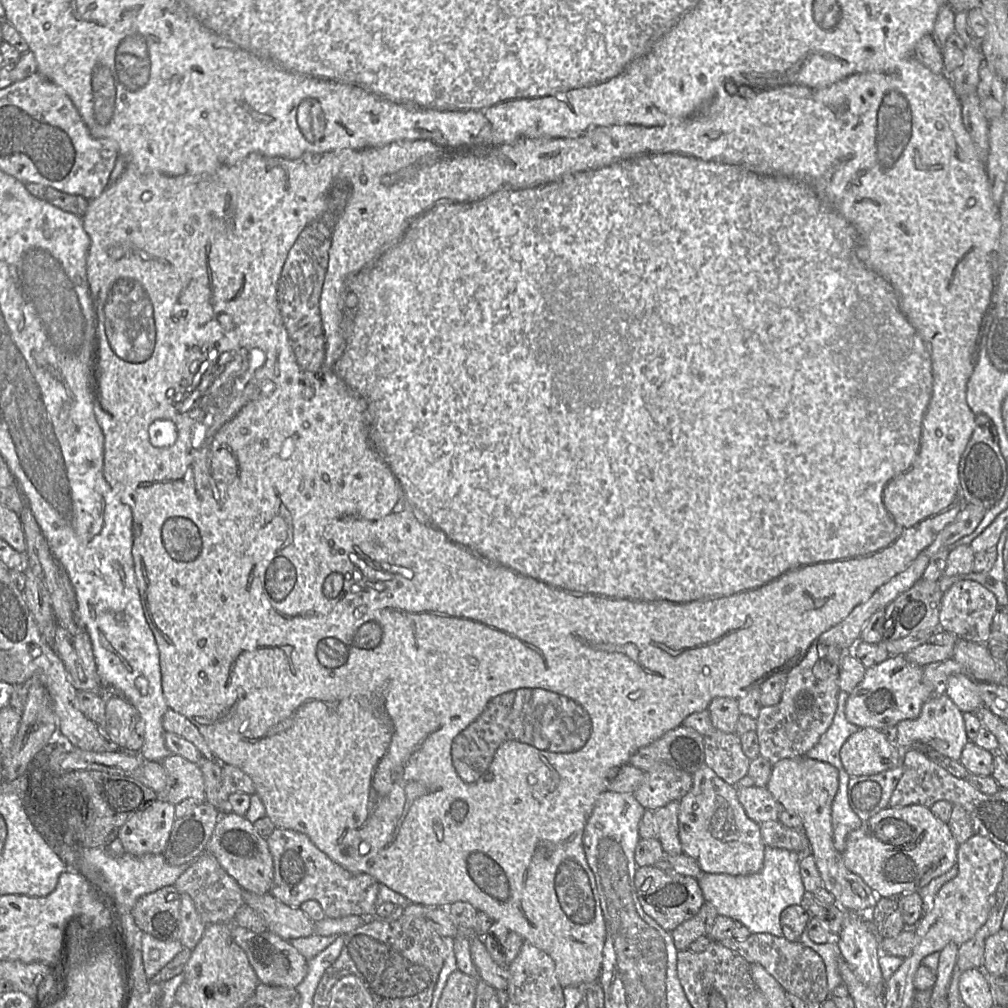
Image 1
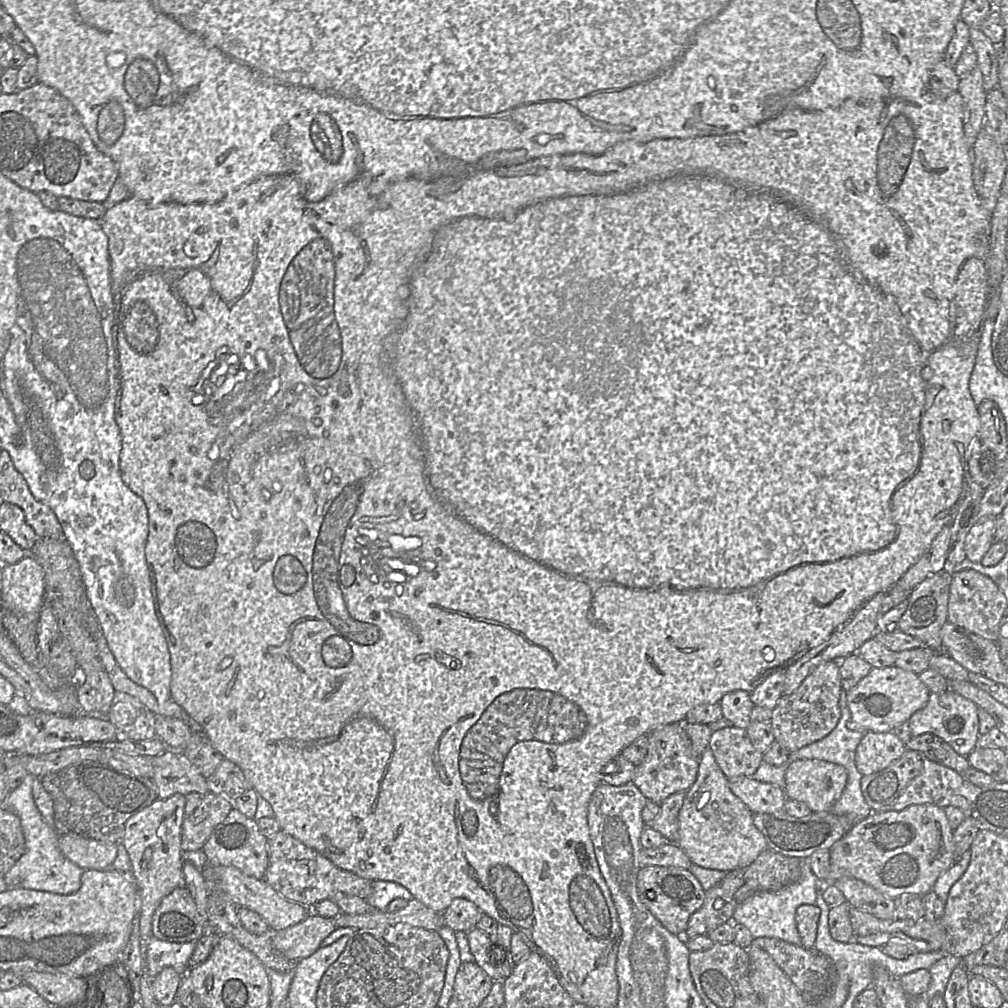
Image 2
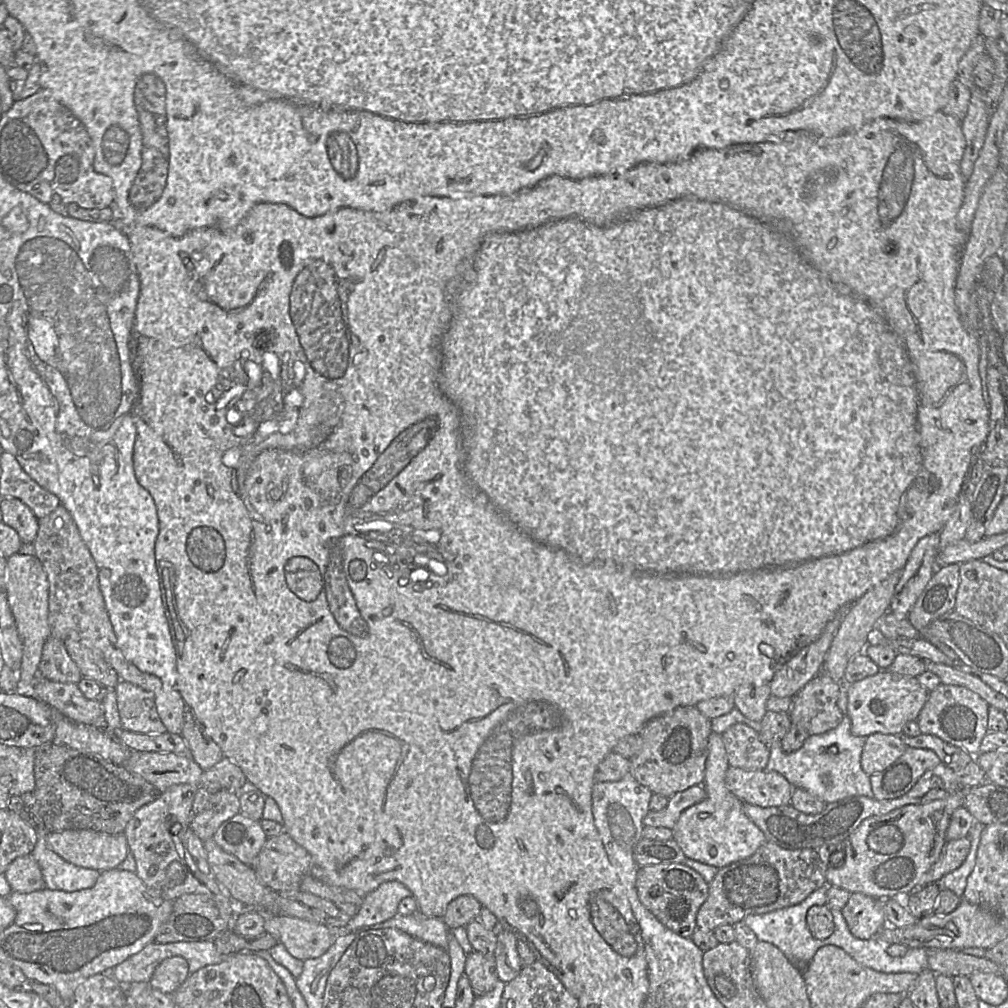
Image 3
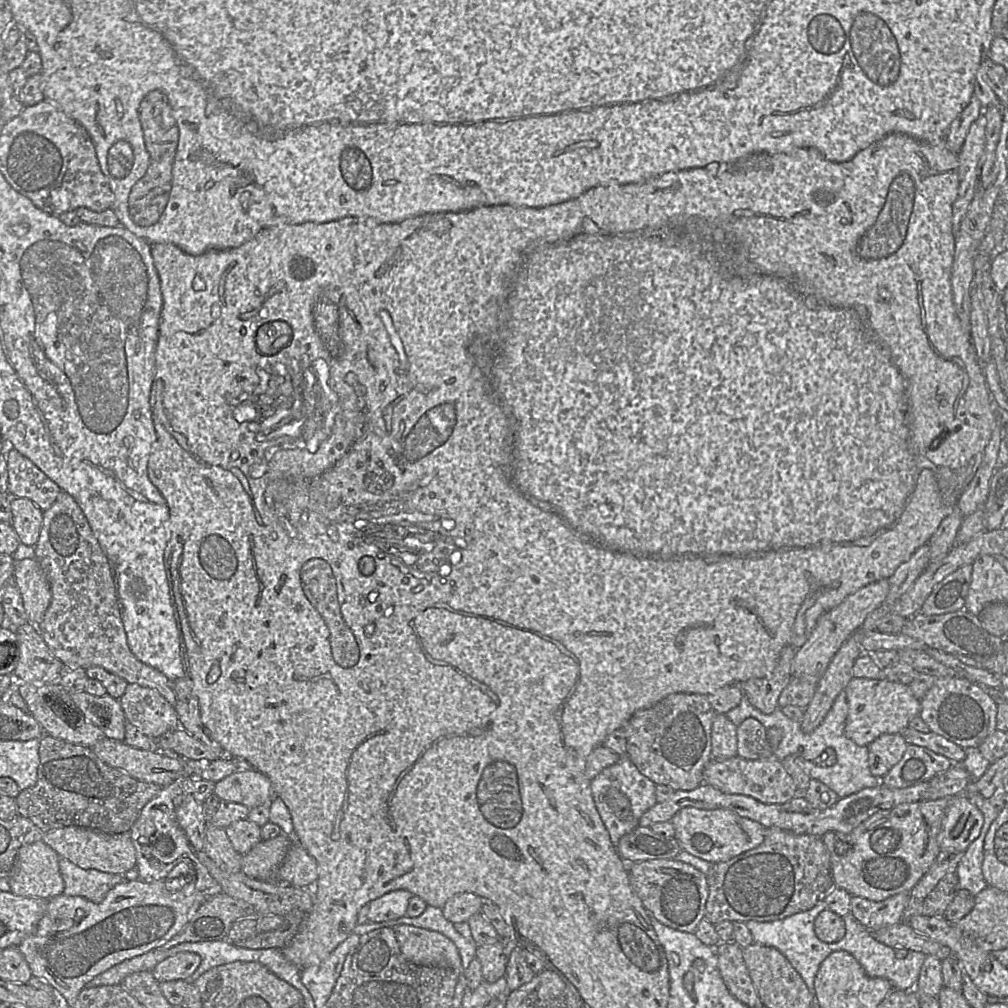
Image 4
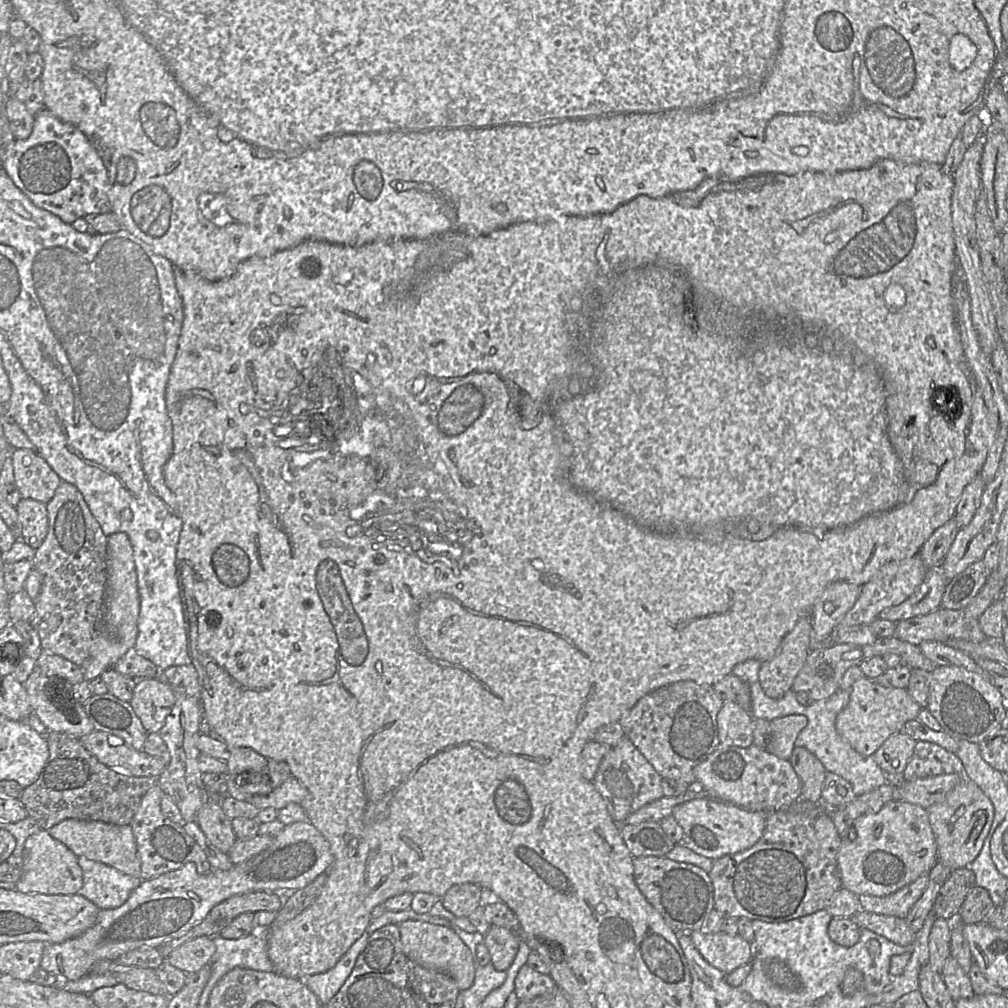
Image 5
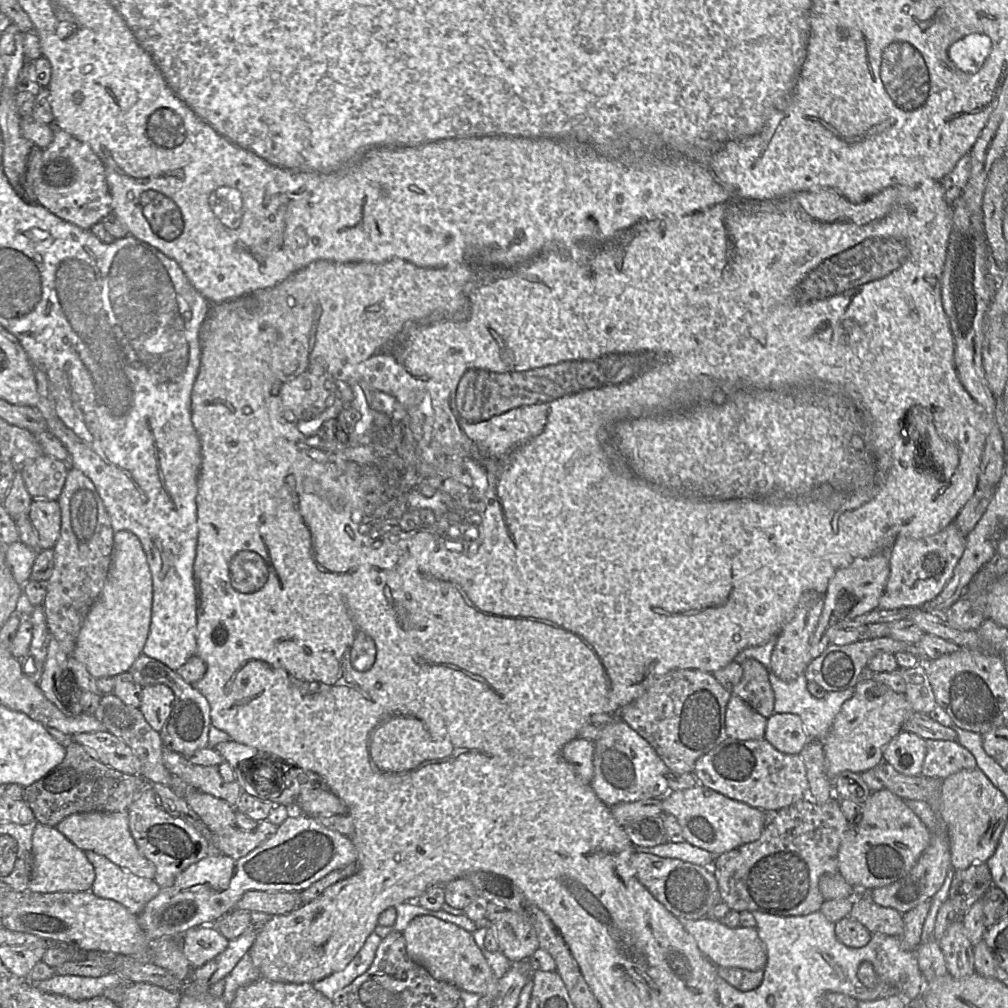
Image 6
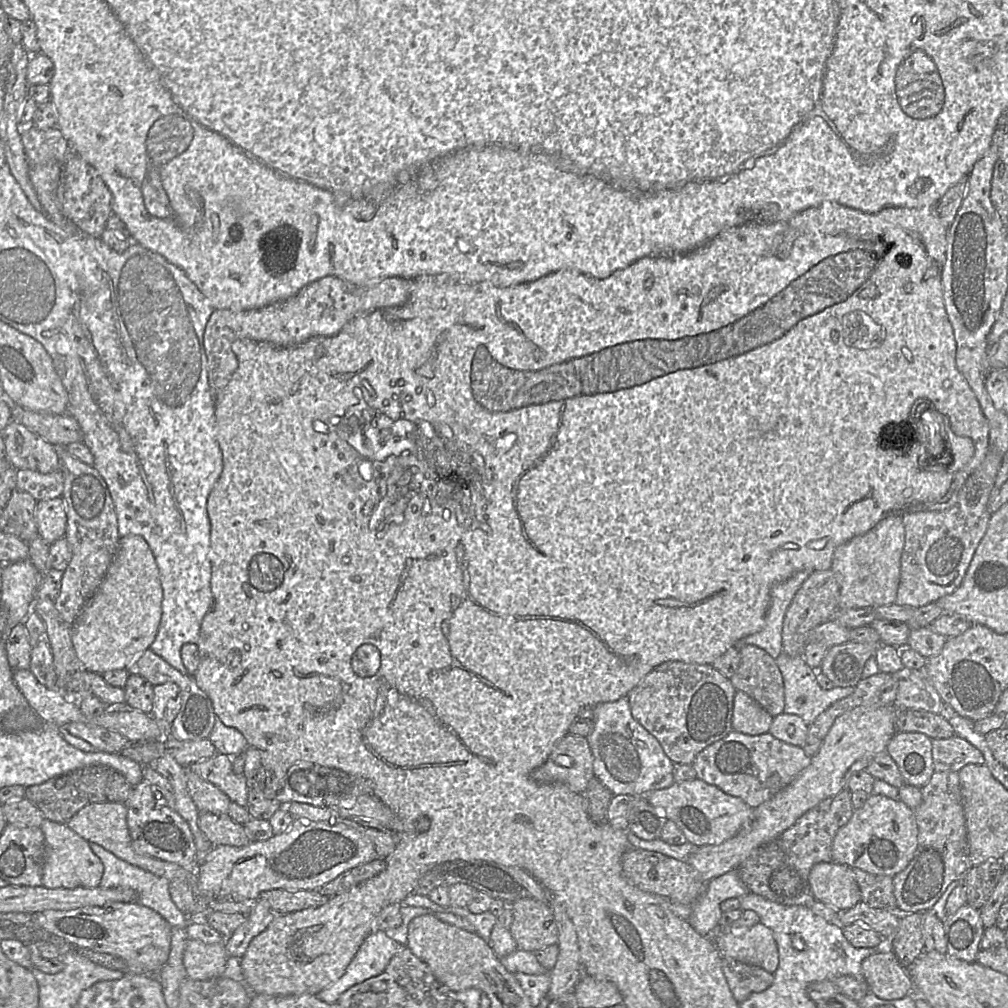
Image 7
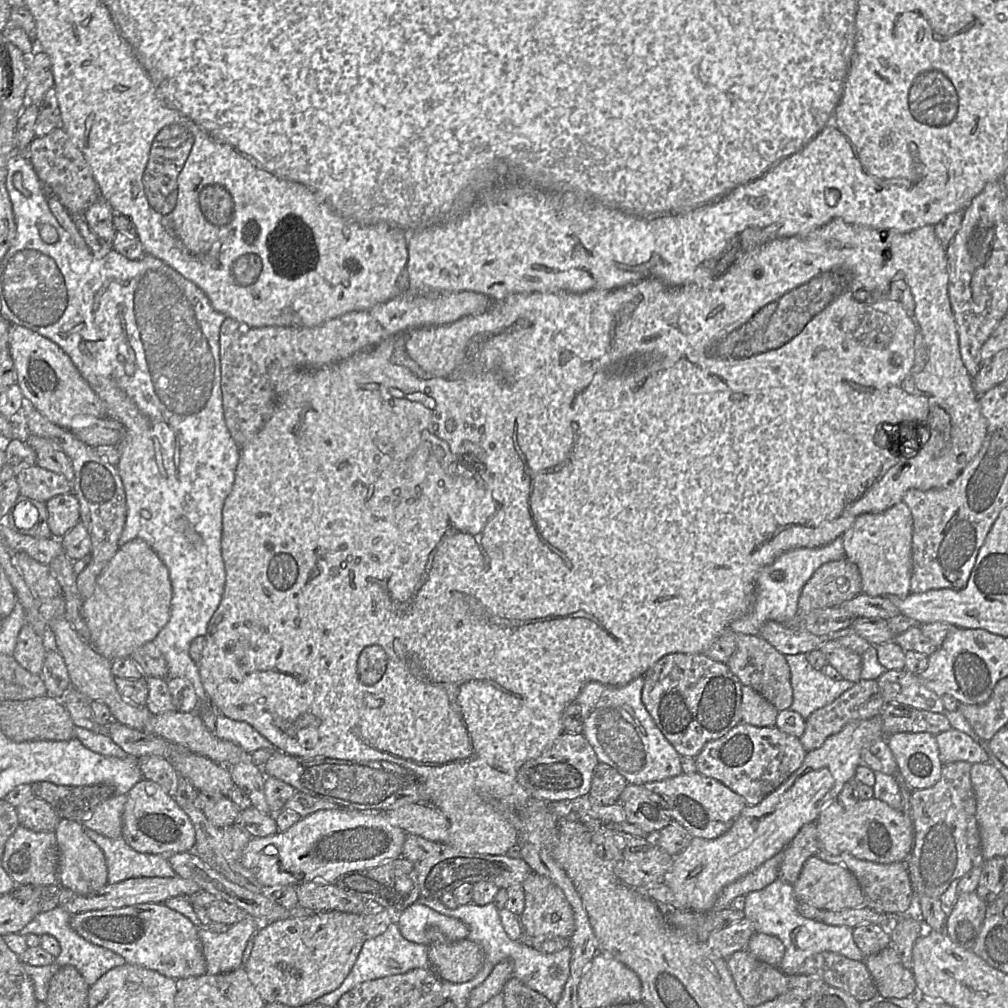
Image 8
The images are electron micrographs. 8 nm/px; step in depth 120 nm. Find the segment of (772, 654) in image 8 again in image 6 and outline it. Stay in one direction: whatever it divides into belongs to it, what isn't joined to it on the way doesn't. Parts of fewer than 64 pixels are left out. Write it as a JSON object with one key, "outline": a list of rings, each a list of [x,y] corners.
{"outline":[[[749,658],[742,663],[743,675],[732,690],[753,710],[765,718],[774,714],[775,695],[771,687],[770,671],[759,661]]]}

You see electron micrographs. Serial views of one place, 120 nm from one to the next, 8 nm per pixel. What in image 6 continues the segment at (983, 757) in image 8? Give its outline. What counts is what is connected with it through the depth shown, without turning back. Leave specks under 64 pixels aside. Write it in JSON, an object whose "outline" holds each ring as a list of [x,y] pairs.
{"outline":[[[926,739],[926,755],[921,775],[930,778],[946,779],[965,769],[977,767],[973,754],[958,741]]]}

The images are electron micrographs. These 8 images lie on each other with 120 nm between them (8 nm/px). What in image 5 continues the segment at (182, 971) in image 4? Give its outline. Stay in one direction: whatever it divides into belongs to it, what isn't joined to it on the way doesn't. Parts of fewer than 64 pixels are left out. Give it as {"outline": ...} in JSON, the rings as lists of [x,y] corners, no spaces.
{"outline":[[[199,936],[173,950],[165,961],[186,974],[191,974],[208,965],[215,951],[216,945],[212,937]]]}

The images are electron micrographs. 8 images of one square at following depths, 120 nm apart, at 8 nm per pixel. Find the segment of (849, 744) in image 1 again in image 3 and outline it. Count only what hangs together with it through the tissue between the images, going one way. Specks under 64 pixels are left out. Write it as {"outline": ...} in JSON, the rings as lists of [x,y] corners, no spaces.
{"outline":[[[874,733],[866,737],[861,755],[861,767],[868,775],[891,766],[906,750],[900,735]]]}

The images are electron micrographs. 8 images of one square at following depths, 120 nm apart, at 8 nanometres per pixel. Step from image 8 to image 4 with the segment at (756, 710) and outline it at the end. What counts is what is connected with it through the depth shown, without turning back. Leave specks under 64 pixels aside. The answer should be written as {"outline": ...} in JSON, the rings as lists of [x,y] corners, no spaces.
{"outline":[[[717,714],[712,724],[711,758],[725,760],[737,755],[737,726],[725,714]]]}

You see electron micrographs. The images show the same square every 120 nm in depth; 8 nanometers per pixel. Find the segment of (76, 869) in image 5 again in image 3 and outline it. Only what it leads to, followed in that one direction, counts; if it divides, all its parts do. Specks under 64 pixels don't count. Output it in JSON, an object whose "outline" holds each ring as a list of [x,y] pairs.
{"outline":[[[31,854],[16,858],[4,874],[12,892],[31,893],[46,889],[41,869]]]}

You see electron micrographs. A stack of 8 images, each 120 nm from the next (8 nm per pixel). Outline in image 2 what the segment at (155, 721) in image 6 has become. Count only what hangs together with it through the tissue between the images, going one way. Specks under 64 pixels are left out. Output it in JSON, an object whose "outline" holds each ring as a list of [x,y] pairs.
{"outline":[[[115,691],[106,718],[121,732],[134,740],[156,737],[155,714],[139,700]]]}

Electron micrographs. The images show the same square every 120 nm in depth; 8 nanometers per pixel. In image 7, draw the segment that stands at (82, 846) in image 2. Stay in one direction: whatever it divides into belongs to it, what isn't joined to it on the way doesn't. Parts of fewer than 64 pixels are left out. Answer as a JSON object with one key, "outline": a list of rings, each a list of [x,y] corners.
{"outline":[[[106,802],[88,805],[78,811],[66,824],[71,830],[89,843],[96,843],[118,858],[147,870],[159,877],[185,879],[195,889],[195,873],[186,871],[176,863],[138,854],[132,846],[132,840],[127,826],[127,808],[125,803]]]}

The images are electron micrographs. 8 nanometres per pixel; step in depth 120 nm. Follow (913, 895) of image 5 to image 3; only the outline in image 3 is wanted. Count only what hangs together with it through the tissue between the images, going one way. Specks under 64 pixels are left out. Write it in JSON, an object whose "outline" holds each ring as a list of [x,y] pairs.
{"outline":[[[851,893],[840,911],[851,934],[859,939],[874,938],[887,925],[883,901],[861,893]]]}

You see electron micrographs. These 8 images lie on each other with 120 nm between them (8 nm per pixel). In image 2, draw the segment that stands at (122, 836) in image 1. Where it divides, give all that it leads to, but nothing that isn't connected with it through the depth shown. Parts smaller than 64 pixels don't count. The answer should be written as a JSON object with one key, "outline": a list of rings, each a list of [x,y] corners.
{"outline":[[[174,794],[169,798],[166,799],[159,799],[157,798],[153,803],[151,803],[149,806],[145,807],[138,813],[132,815],[125,824],[125,829],[124,829],[124,834],[121,839],[121,844],[125,847],[127,850],[127,853],[129,855],[131,865],[132,865],[132,875],[135,878],[135,881],[137,883],[138,891],[139,891],[139,896],[140,896],[140,933],[141,933],[141,939],[147,941],[147,946],[148,946],[148,940],[150,939],[152,934],[152,917],[157,909],[157,907],[160,905],[162,899],[169,895],[174,889],[178,887],[185,887],[185,879],[183,875],[183,865],[184,861],[182,859],[182,848],[181,848],[181,834],[182,834],[182,824],[185,818],[185,796],[182,794]]]}

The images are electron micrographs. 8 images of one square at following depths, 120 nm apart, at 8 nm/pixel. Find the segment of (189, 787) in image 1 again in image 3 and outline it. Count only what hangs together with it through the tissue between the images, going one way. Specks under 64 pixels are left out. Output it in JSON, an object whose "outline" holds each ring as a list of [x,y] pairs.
{"outline":[[[130,751],[122,765],[165,792],[173,785],[201,785],[203,770],[190,757],[175,753]]]}

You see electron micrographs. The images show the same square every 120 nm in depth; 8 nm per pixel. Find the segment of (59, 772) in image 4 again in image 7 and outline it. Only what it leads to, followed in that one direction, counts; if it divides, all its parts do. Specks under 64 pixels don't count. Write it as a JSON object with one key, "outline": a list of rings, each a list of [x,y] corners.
{"outline":[[[89,765],[27,787],[24,798],[33,803],[46,820],[67,824],[78,811],[88,805],[106,802],[126,803],[132,791],[133,787],[118,771],[103,765]]]}

